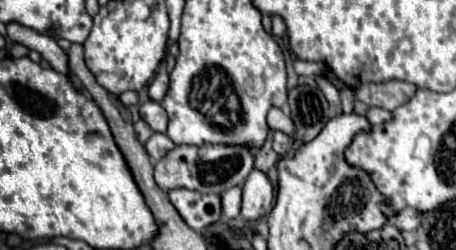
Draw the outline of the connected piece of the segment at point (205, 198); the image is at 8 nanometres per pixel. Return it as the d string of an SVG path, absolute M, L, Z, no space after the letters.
M176 188L176 190L170 190L168 196L174 208L180 212L184 222L192 230L206 230L222 216L220 194L200 194L196 190Z

